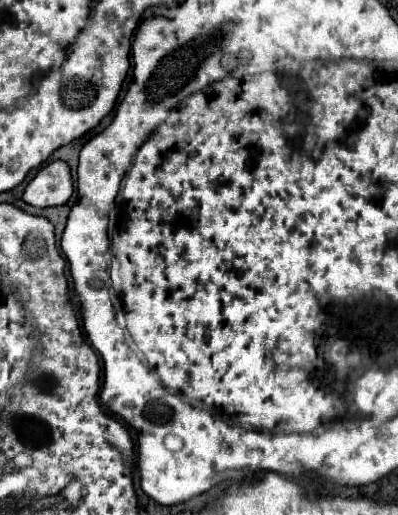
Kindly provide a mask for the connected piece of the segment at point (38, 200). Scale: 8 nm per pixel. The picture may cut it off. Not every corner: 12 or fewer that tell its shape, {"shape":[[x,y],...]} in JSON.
{"shape":[[66,161],[44,165],[24,201],[64,205],[74,191]]}

